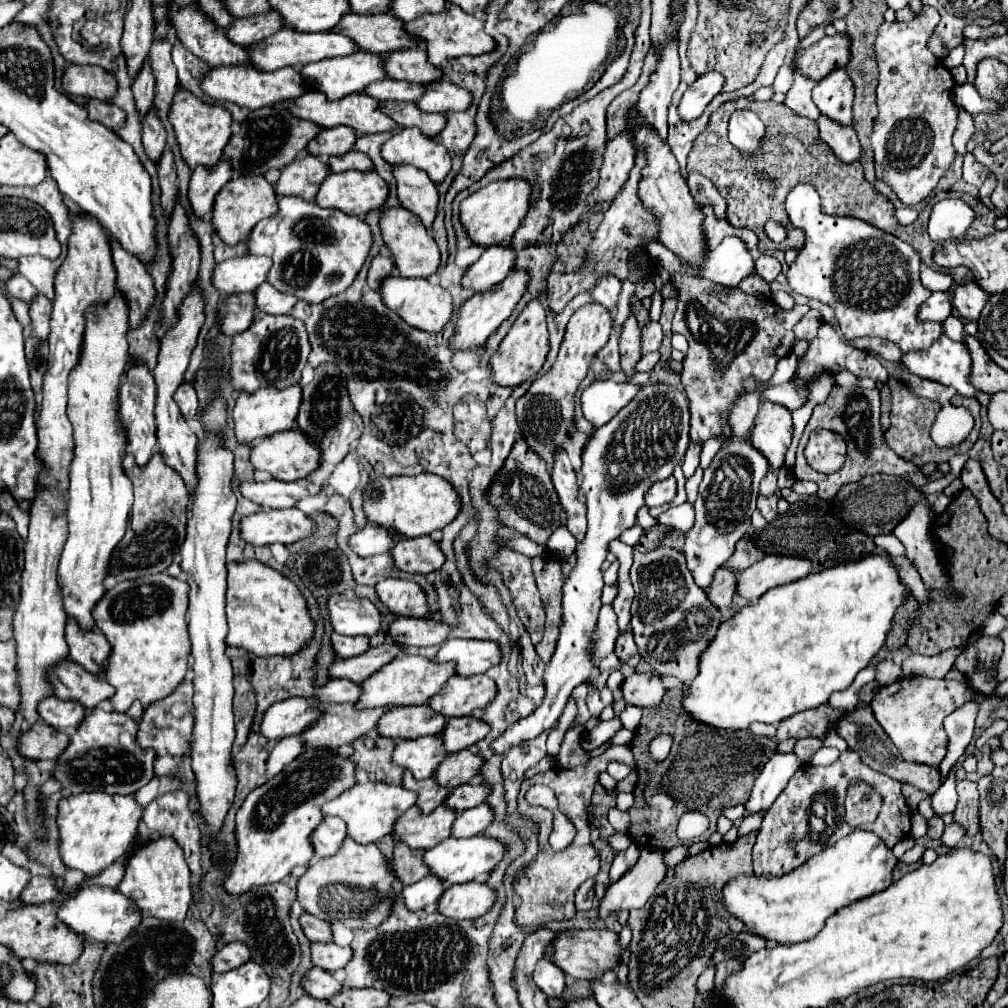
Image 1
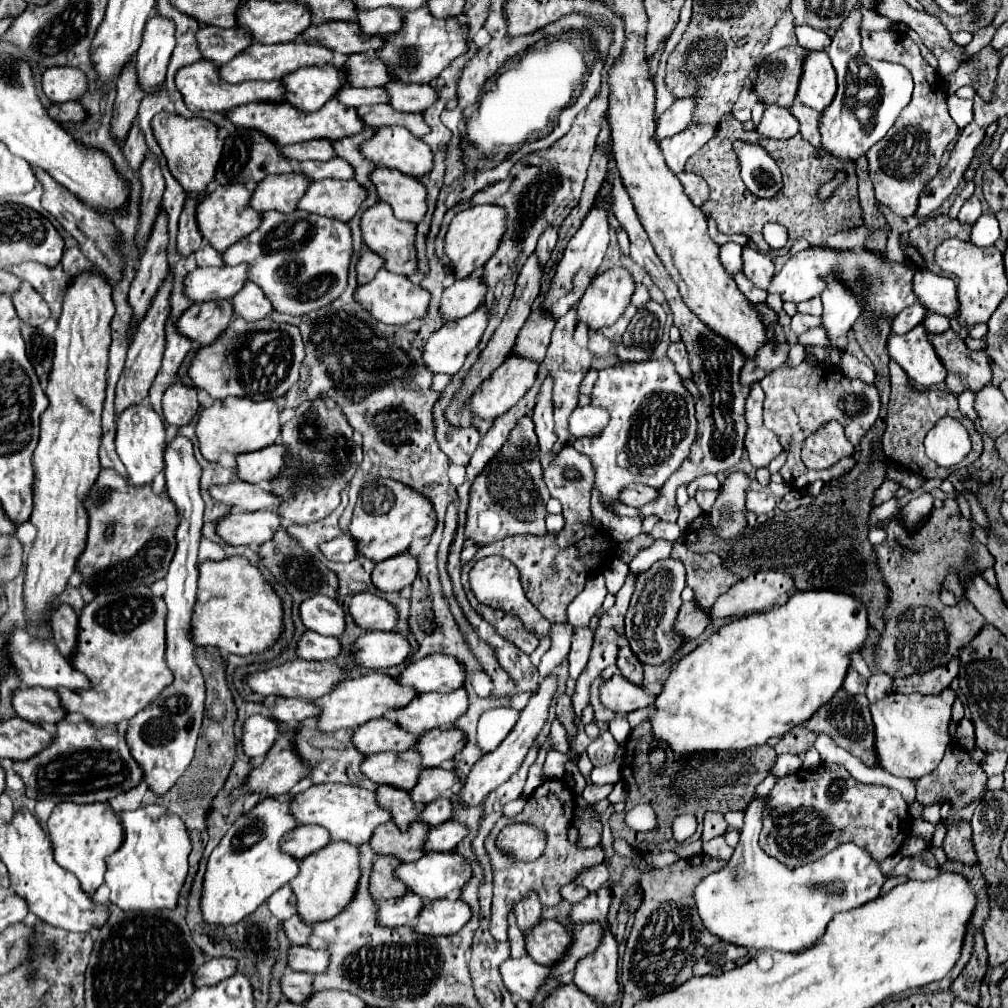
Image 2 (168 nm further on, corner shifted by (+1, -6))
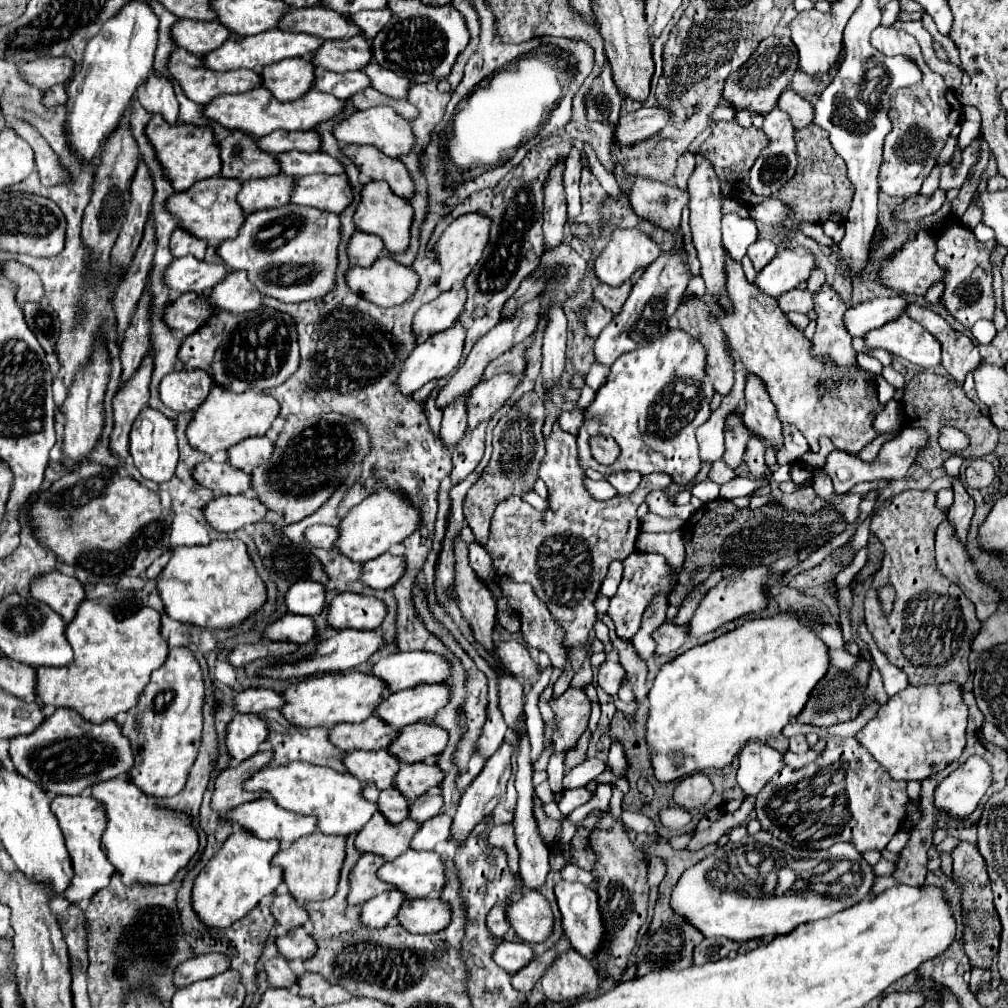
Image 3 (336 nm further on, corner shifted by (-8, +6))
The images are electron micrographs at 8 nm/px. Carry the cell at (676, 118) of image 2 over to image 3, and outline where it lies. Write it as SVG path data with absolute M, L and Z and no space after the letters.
M642 107L634 113L622 115L618 125L614 127L614 135L618 137L618 145L634 145L648 139L654 133L660 133L668 123L668 111L656 107Z

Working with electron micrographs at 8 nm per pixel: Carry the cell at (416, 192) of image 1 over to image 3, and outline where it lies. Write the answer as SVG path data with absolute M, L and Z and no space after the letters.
M344 145L342 155L348 157L360 169L360 173L364 173L364 177L386 181L392 193L396 193L398 197L404 197L404 199L412 197L414 183L406 167L398 159L386 157L382 151L372 149L370 145L364 145L364 147Z

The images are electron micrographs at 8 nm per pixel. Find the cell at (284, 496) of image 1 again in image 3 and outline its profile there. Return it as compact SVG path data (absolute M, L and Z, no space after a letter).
M212 459L198 463L192 469L192 477L198 485L208 487L214 495L238 495L250 489L250 475L242 469L234 469L226 463L216 463Z

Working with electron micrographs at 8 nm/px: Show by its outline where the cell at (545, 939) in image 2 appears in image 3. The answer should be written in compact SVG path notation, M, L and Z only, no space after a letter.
M526 891L506 907L506 919L526 943L542 943L552 933L552 911L538 891Z

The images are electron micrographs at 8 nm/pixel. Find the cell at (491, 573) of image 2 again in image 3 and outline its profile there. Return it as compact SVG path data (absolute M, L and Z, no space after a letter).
M506 579L506 581L500 581L500 587L502 587L502 593L508 599L508 603L520 611L520 623L522 623L520 633L522 633L524 643L528 647L532 647L532 649L548 653L552 665L558 667L560 671L564 671L566 647L562 645L562 627L558 627L558 623L554 623L554 617L550 615L546 605L534 595L534 591L532 591L532 587L528 583L516 583L516 581Z

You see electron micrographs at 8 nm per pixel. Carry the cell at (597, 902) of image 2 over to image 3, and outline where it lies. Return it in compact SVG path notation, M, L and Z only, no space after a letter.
M558 881L554 887L554 895L556 895L556 903L562 915L562 929L564 935L568 937L568 941L572 943L572 947L582 953L584 957L592 957L592 953L596 953L596 949L602 943L604 937L604 923L602 923L602 915L598 909L598 895L594 889L582 885L582 883L568 883L568 881Z

